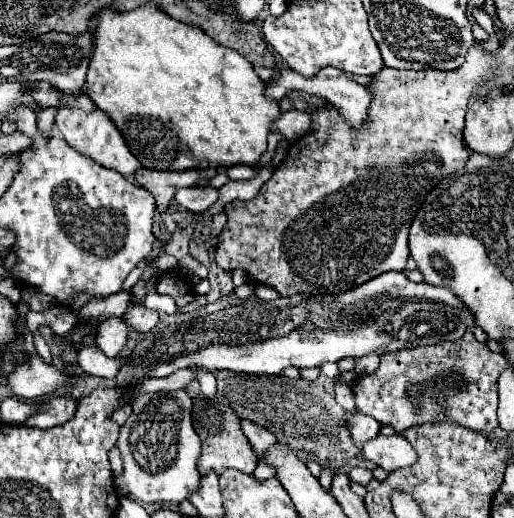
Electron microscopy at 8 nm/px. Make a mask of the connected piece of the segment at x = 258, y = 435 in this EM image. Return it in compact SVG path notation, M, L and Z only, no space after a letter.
M241 420L241 428L243 428L243 434L247 436L251 448L255 450L255 454L259 456L267 446L273 446L277 442L277 438L263 426L255 424L255 422L249 422L249 420Z

